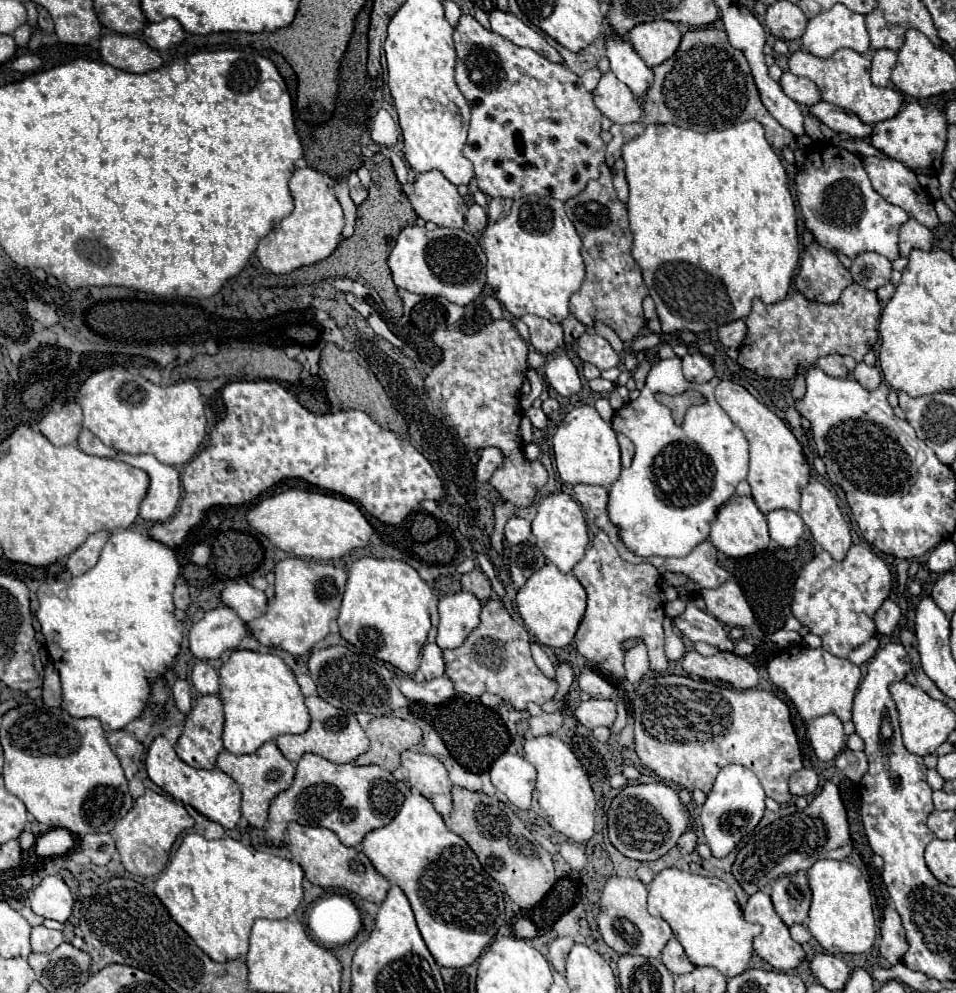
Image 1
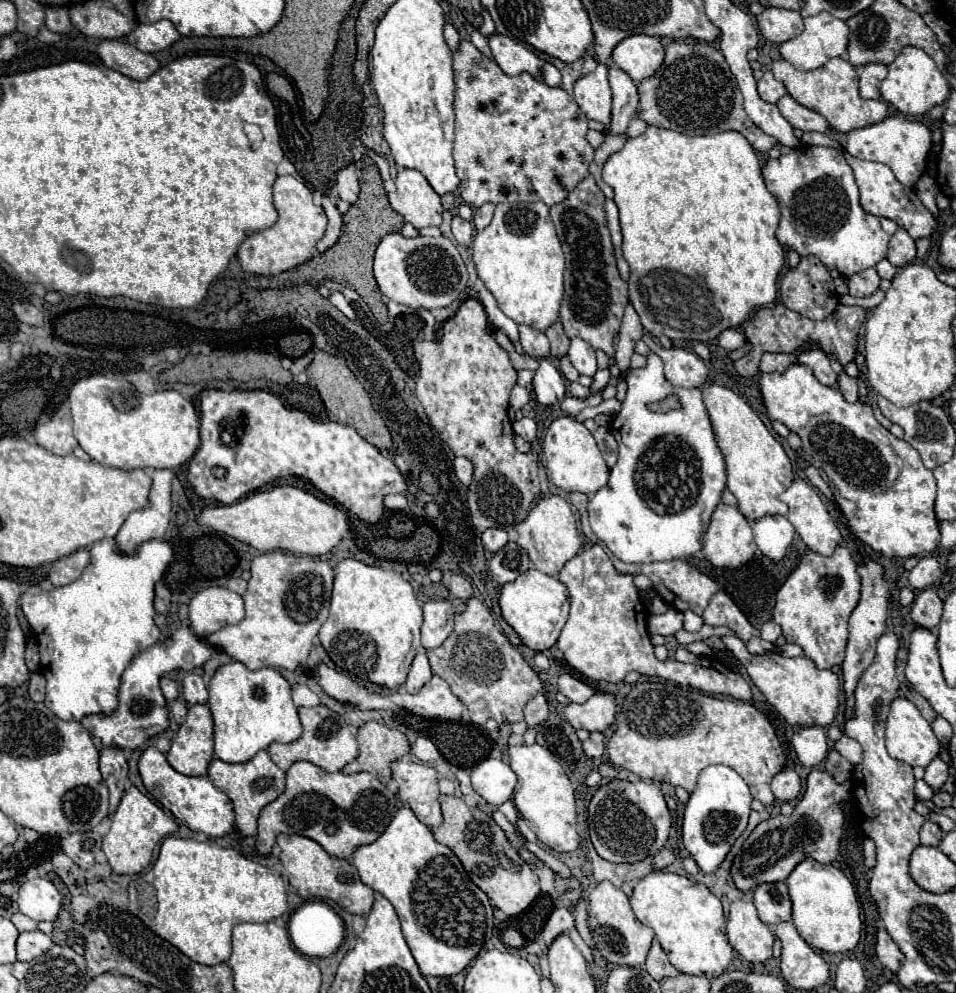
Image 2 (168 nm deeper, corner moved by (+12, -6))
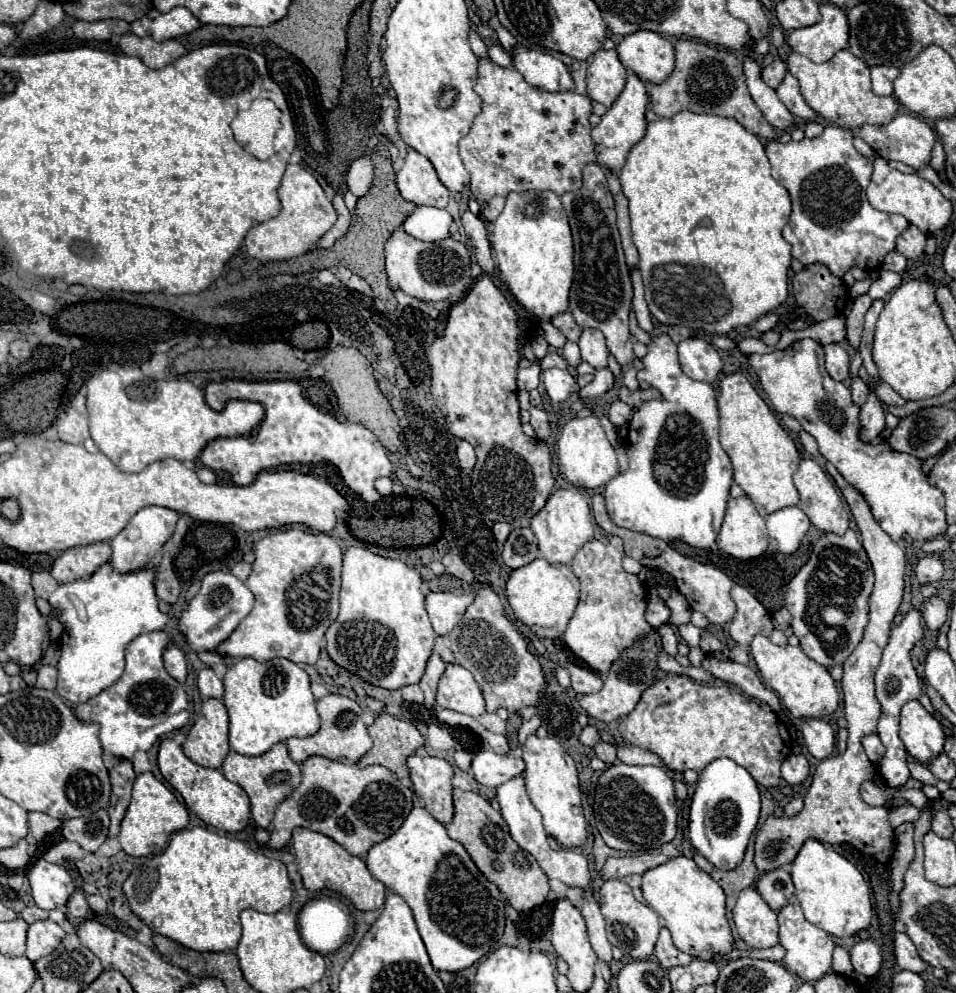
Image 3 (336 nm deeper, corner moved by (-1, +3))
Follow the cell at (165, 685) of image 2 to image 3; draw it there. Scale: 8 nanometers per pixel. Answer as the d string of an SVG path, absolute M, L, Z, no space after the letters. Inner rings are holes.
M168 646L168 650L164 652L164 668L174 680L184 682L186 674L188 674L184 652L180 648L176 648L176 646Z

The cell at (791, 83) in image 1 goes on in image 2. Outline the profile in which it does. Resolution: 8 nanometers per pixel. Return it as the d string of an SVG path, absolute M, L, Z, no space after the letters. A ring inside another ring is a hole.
M765 71L765 75L757 81L757 91L759 91L759 97L767 103L777 103L787 93L785 85L777 81L771 71Z

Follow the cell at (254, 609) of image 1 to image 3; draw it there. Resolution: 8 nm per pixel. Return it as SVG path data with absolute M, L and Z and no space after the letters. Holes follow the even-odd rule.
M222 570L206 574L200 592L194 596L194 600L188 604L186 612L180 618L180 630L186 634L190 650L214 650L224 638L228 638L228 634L240 624L240 620L252 610L252 606L254 594L240 578Z

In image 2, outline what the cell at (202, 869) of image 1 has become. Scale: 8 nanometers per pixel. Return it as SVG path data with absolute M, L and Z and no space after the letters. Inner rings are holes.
M183 827L184 838L165 837L153 867L147 869L147 873L133 877L129 885L129 913L139 917L145 927L149 927L161 939L169 941L191 961L203 965L219 965L225 963L231 955L231 929L237 923L267 923L287 911L285 883L279 875L273 875L269 867L249 861L249 858L234 849L219 847L203 833Z

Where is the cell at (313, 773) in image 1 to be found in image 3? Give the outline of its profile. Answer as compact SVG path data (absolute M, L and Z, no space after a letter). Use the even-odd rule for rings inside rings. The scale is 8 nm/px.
M322 756L302 762L302 782L274 812L270 848L284 848L296 826L330 836L352 856L366 854L376 842L392 836L412 810L412 790L384 766L350 766Z

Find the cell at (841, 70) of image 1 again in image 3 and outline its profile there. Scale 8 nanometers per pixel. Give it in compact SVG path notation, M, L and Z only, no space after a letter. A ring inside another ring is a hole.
M840 50L824 64L816 64L802 54L788 56L788 70L800 82L800 92L810 108L814 108L828 122L854 130L862 124L888 124L896 112L898 102L892 96L876 96L870 88L870 68L850 50Z

